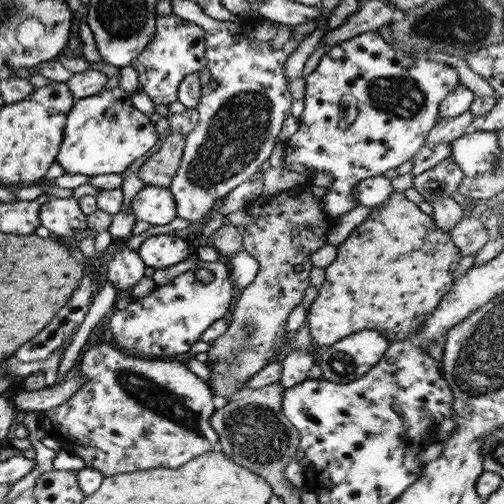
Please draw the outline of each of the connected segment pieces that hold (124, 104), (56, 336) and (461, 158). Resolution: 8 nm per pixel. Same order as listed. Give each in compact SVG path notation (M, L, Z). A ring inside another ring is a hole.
M118 86L110 90L104 88L99 93L75 101L67 114L63 142L56 158L56 162L62 165L66 174L92 177L123 173L135 160L148 155L150 149L156 146L159 140L156 126L134 106L131 95Z
M94 269L84 270L85 276L80 290L76 290L72 294L72 300L68 302L68 306L64 306L56 318L50 322L50 326L46 326L36 338L32 338L30 342L26 342L24 346L20 346L20 350L14 354L16 360L20 362L42 362L48 360L56 350L66 348L72 342L74 335L78 332L80 324L84 322L88 310L93 301L92 278Z
M471 130L452 140L452 155L465 177L476 177L495 170L501 149L495 132Z

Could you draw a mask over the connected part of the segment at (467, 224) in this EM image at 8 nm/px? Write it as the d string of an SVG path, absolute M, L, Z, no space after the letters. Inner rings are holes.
M488 214L464 217L458 225L450 229L450 237L460 248L462 256L476 254L489 241L488 229L484 226Z

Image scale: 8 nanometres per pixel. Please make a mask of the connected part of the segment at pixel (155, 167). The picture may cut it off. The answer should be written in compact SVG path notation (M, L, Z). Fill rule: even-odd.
M172 127L160 151L144 163L140 169L140 179L144 185L169 188L178 173L185 145L185 135Z

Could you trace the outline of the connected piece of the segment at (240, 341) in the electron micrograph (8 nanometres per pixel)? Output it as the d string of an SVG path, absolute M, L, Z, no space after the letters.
M308 184L273 196L261 194L246 204L245 212L254 222L241 229L243 250L259 261L258 274L238 298L226 332L211 343L207 352L210 362L206 364L212 371L208 385L212 387L214 396L220 394L224 398L236 396L236 391L242 385L246 386L250 377L260 372L269 362L279 358L282 346L291 336L285 328L288 315L302 302L304 292L311 286L310 270L315 266L312 265L310 256L320 247L328 245L328 232L335 223L335 218L324 211L322 197L315 196Z

